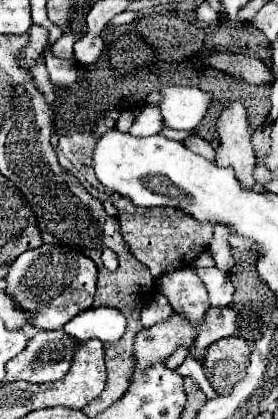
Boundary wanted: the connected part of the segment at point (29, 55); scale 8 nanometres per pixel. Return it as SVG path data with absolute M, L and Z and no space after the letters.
M32 25L28 29L28 43L16 53L16 61L22 69L26 69L26 73L32 71L32 67L36 67L40 61L44 61L44 47L46 47L46 41L48 41L48 29L46 27L40 27L40 25Z

